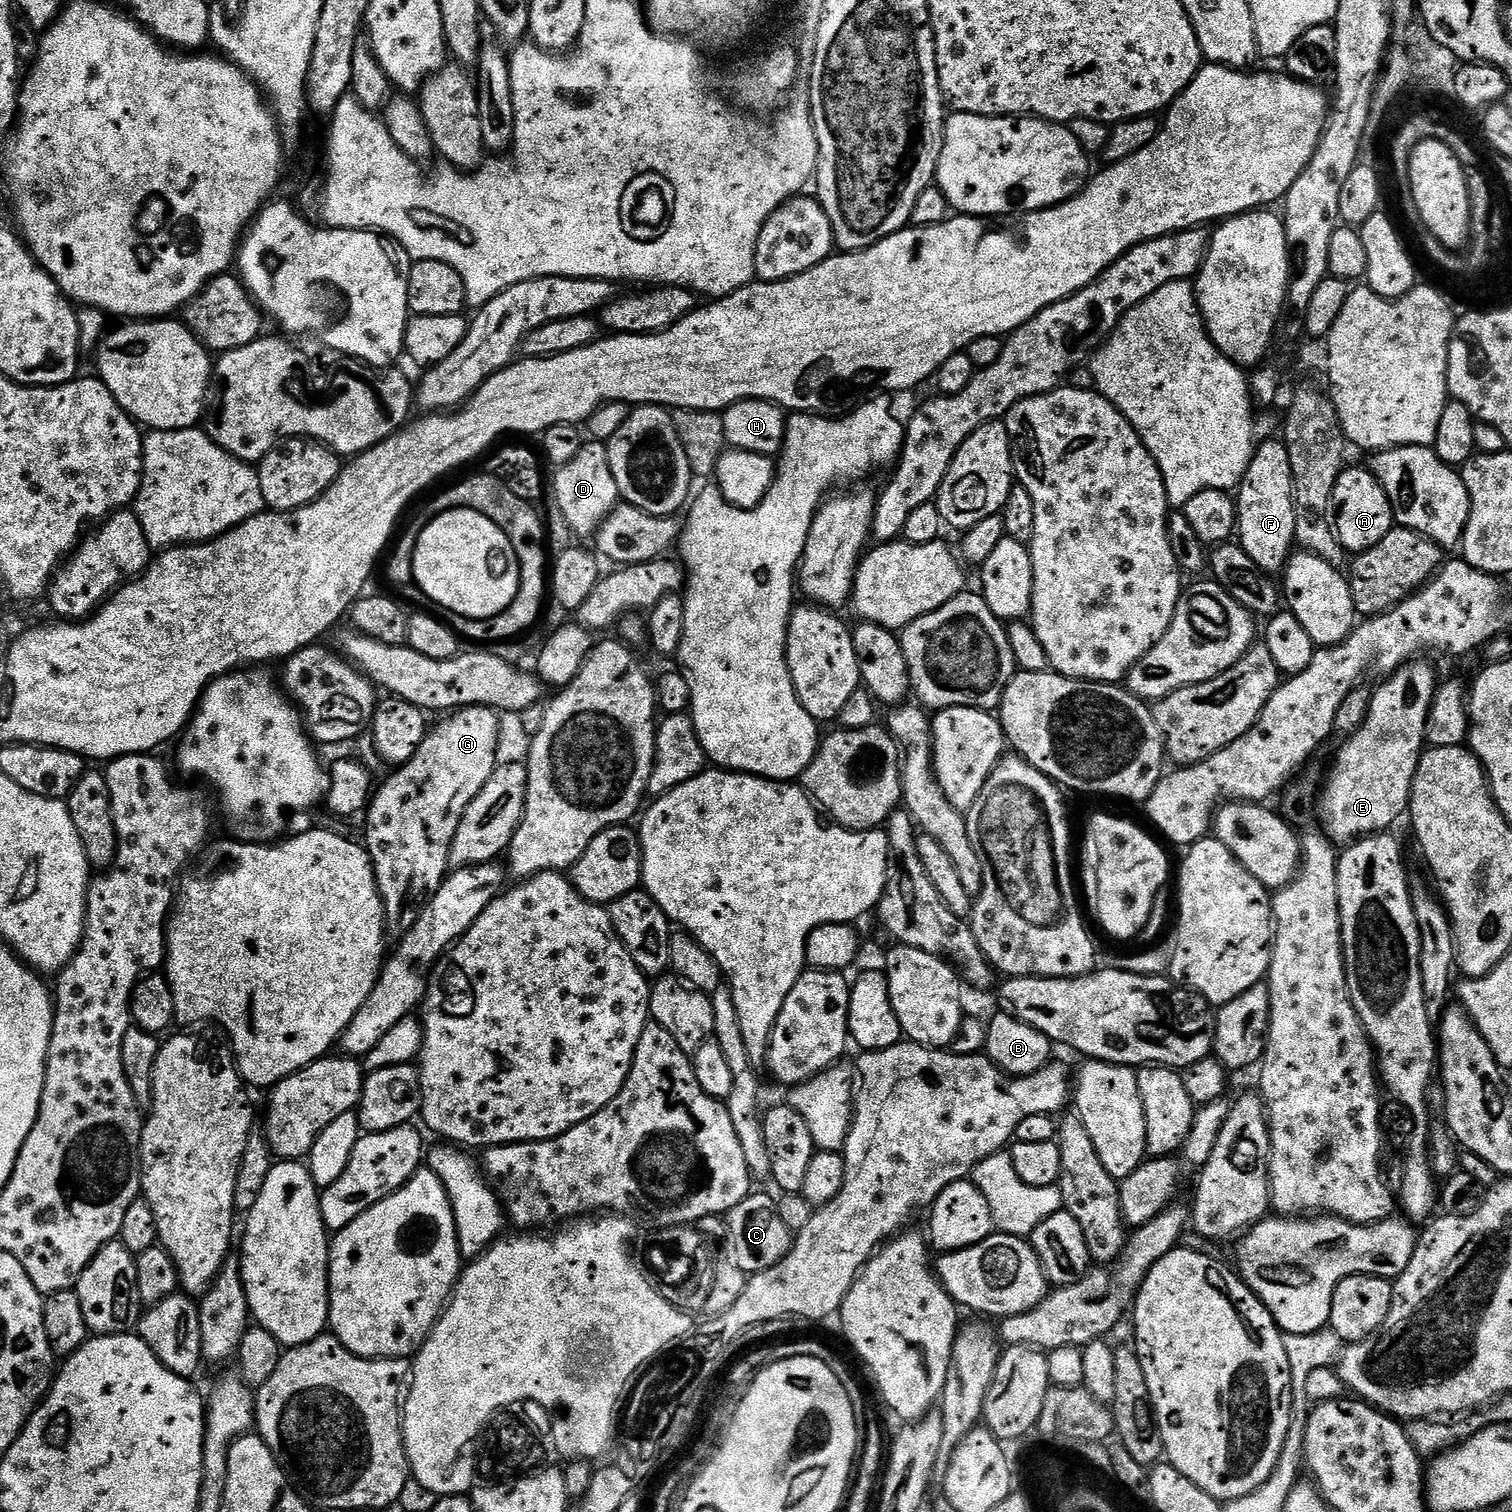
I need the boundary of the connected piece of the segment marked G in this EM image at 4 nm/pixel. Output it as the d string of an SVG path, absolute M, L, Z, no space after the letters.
M458 708L451 714L445 715L440 725L433 727L429 731L428 737L422 742L422 746L418 746L418 750L414 754L414 758L410 758L410 762L399 765L395 769L396 772L384 785L375 789L374 795L366 809L366 817L368 816L368 825L364 828L363 843L368 849L368 856L372 859L374 866L374 874L378 882L378 890L380 897L384 903L384 927L389 937L393 936L393 941L399 942L405 934L410 930L410 926L414 926L414 922L419 918L421 912L427 906L432 895L439 890L441 884L444 883L445 876L450 871L448 863L448 855L452 849L454 842L454 834L458 830L458 822L462 822L462 814L466 810L466 806L470 806L470 802L474 802L474 798L478 794L478 790L482 790L482 786L486 786L486 782L490 778L490 774L497 768L498 759L496 760L496 747L500 744L500 720L494 708Z

